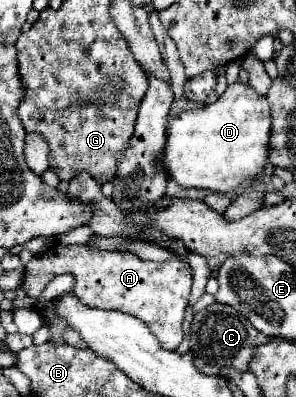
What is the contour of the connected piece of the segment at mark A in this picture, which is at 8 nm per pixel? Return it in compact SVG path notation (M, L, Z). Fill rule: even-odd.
M55 244L25 264L23 288L39 298L43 288L59 274L73 274L73 294L87 306L113 308L143 320L159 338L165 350L177 350L183 340L183 320L192 288L192 271L182 260L165 262L141 260L130 252L93 251L88 245Z

